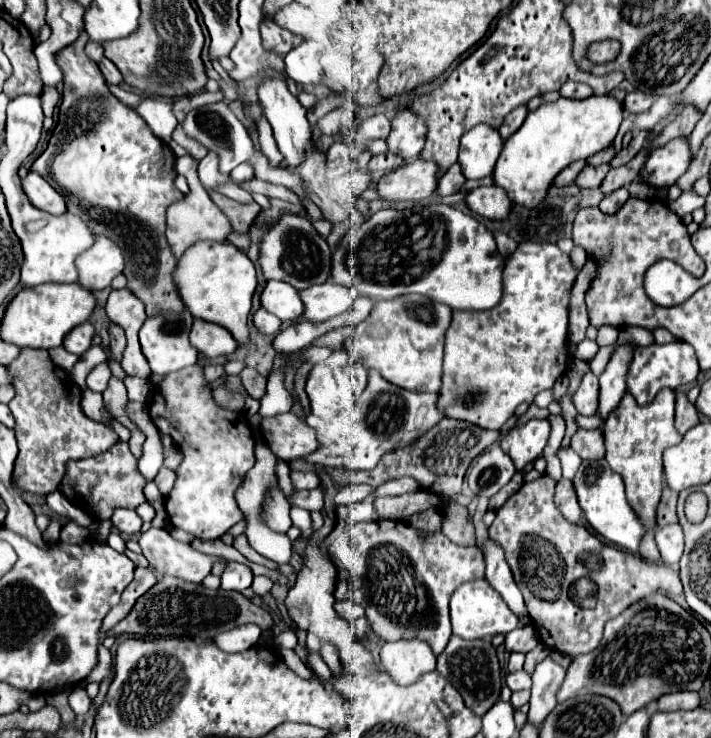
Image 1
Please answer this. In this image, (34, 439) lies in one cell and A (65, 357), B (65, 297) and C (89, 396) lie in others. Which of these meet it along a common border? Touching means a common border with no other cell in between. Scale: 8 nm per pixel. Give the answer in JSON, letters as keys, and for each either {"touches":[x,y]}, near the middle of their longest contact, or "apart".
{"A":{"touches":[56,364]},"B":{"touches":[36,348]},"C":{"touches":[84,412]}}

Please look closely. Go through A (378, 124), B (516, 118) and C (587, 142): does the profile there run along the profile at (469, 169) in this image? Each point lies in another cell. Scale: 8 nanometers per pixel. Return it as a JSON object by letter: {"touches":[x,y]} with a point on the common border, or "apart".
{"A":"apart","B":{"touches":[499,135]},"C":{"touches":[498,157]}}

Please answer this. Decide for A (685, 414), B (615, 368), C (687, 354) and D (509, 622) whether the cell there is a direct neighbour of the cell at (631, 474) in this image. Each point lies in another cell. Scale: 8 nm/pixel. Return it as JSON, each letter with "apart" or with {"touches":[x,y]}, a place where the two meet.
{"A":{"touches":[673,416]},"B":{"touches":[615,409]},"C":{"touches":[652,400]},"D":"apart"}

